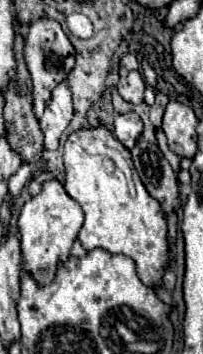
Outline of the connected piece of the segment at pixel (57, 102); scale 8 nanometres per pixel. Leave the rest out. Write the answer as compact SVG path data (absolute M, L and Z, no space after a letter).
M67 81L59 83L53 89L51 99L47 101L45 113L39 119L41 129L45 133L45 149L59 147L59 139L73 119L73 101L71 99L73 99L73 95L71 95L71 89L67 87Z

